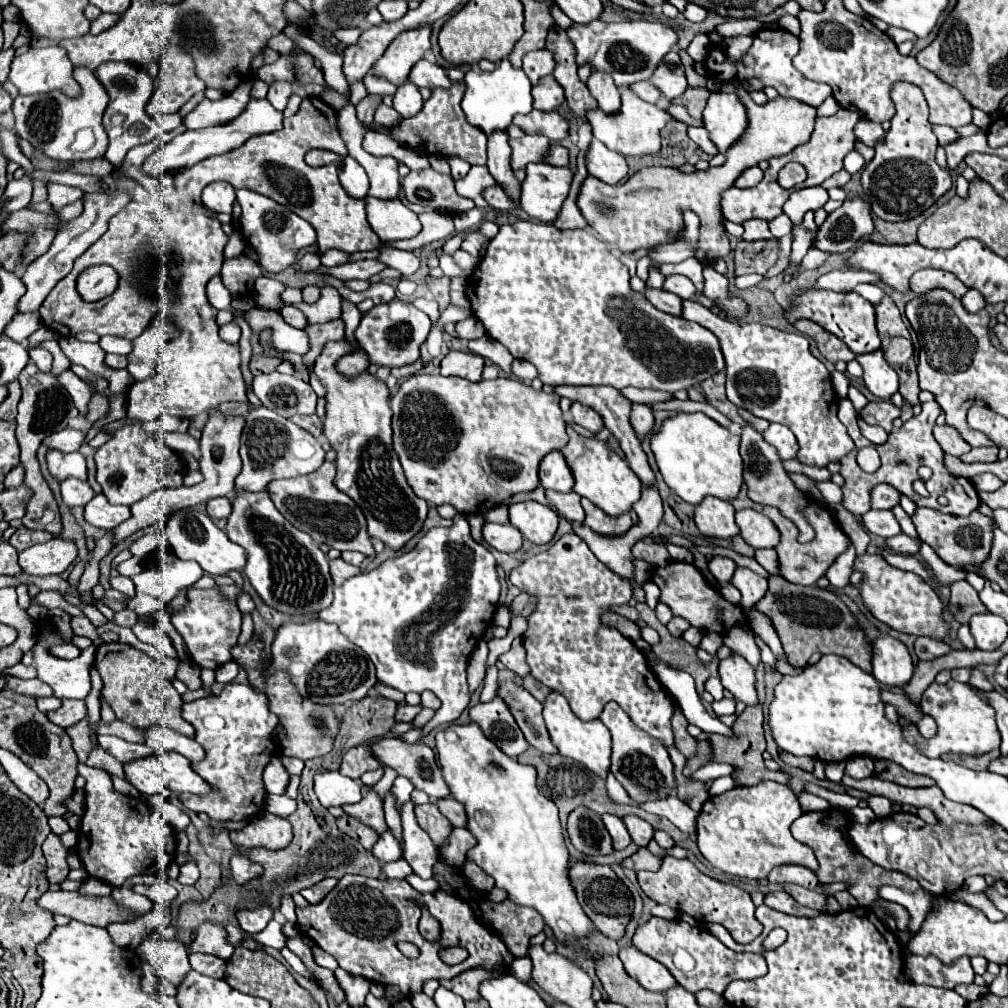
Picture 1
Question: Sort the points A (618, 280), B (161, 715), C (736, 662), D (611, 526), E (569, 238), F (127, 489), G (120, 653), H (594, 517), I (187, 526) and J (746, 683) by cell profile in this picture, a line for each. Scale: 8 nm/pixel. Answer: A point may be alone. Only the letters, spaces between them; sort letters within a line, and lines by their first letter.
A E
B G
C J
D H
F
I

